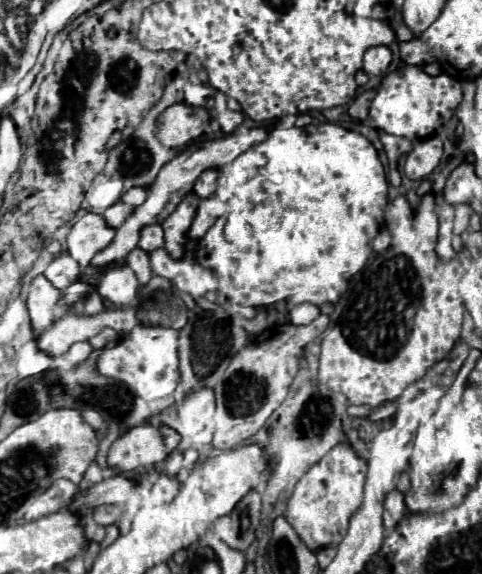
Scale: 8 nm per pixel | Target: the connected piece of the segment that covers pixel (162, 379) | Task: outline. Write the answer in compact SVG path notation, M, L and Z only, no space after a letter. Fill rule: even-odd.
M136 326L126 334L114 348L104 350L98 360L98 370L102 376L122 380L130 391L145 395L145 388L158 388L158 394L170 394L178 386L178 356L174 348L178 332L160 326Z

